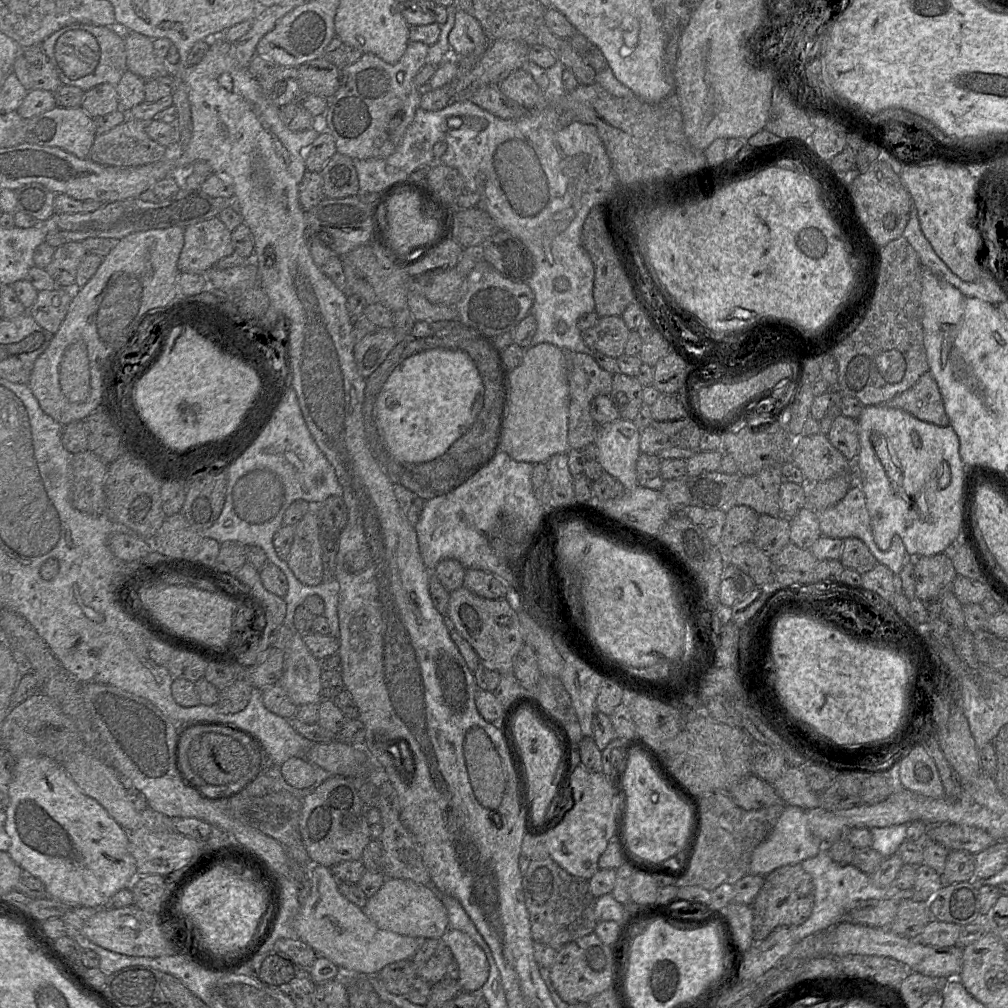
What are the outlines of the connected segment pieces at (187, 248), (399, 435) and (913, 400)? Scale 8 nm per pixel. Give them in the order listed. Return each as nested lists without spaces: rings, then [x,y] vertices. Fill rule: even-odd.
[[[213,217],[184,229],[178,269],[181,273],[205,274],[234,251],[231,232],[218,217]]]
[[[425,350],[401,360],[384,383],[375,400],[374,435],[401,464],[428,462],[445,454],[470,429],[483,404],[483,382],[466,352]]]
[[[930,372],[924,373],[911,388],[881,405],[904,410],[921,421],[940,427],[949,425],[942,396]]]

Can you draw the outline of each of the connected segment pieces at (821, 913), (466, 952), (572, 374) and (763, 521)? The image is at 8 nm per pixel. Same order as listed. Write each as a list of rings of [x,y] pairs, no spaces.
[[[822,848],[814,857],[803,860],[802,868],[812,879],[813,883],[813,903],[810,916],[797,926],[787,926],[791,931],[791,936],[795,943],[808,935],[831,928],[837,923],[845,920],[845,913],[855,906],[856,902],[866,899],[891,898],[896,901],[913,898],[913,888],[909,890],[899,890],[893,886],[878,887],[874,885],[866,873],[856,868],[853,864],[838,865]]]
[[[449,928],[442,940],[458,963],[458,981],[463,991],[479,991],[489,975],[489,963],[482,948],[469,935],[457,929]]]
[[[562,350],[566,360],[569,386],[568,443],[571,449],[582,449],[594,443],[597,436],[597,424],[591,416],[592,400],[599,395],[610,395],[612,374],[602,369],[594,358],[586,353]]]
[[[759,515],[752,542],[769,557],[778,554],[790,543],[790,519]]]

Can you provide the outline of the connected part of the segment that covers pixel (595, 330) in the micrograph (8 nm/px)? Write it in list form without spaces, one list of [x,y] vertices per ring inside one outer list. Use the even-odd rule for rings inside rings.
[[[621,316],[599,317],[594,326],[581,331],[590,349],[615,359],[624,354],[629,335],[630,330]]]

